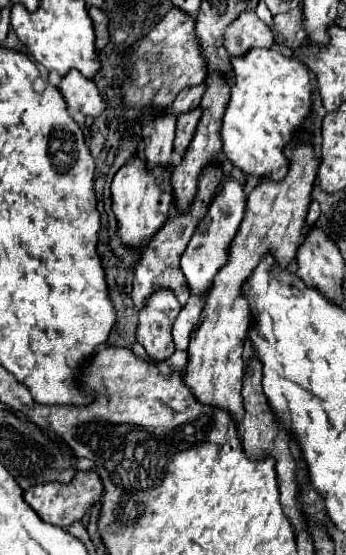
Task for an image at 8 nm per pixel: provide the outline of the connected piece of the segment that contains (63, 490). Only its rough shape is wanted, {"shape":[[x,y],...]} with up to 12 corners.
{"shape":[[79,471],[69,485],[41,483],[23,493],[47,523],[67,529],[99,503],[103,483]]}

